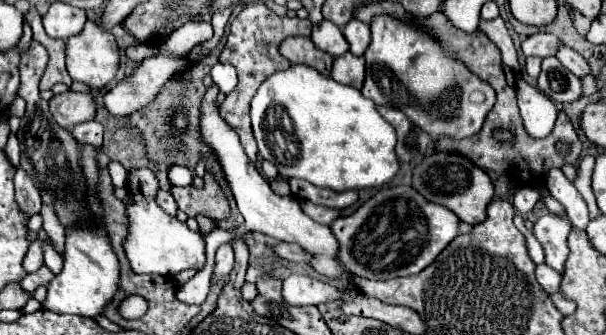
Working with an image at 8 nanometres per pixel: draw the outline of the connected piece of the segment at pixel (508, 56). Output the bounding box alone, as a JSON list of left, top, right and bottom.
[480,18,520,72]

